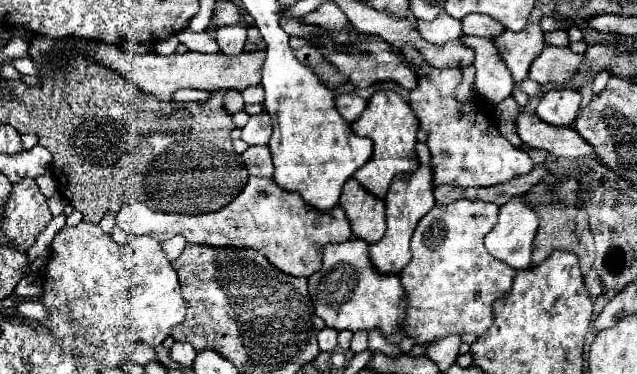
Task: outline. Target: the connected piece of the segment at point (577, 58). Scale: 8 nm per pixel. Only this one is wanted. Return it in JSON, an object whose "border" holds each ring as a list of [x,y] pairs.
{"border":[[[545,45],[541,55],[533,59],[527,77],[541,85],[567,87],[577,79],[583,59],[585,57],[581,53],[573,53],[569,47]]]}

